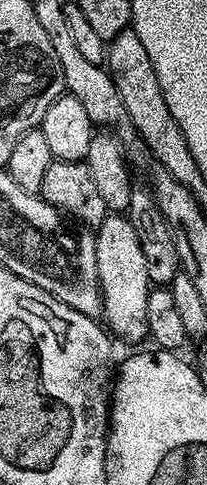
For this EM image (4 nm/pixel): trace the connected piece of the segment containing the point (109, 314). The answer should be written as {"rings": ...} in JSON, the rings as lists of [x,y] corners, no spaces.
{"rings":[[[111,212],[94,231],[94,236],[97,276],[103,293],[102,317],[107,318],[106,325],[110,333],[116,339],[124,338],[127,342],[146,339],[148,333],[145,300],[152,287],[147,280],[145,255],[141,253],[141,243],[137,240],[137,232],[133,232],[133,224],[122,213]]]}

